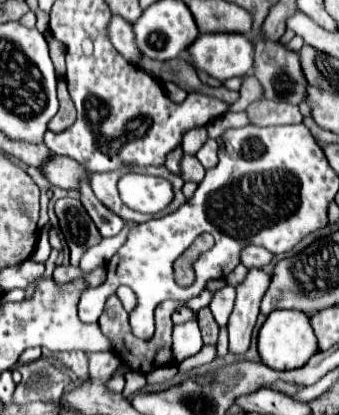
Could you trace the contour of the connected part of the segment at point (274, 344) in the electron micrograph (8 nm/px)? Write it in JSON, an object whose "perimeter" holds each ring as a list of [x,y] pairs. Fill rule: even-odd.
{"perimeter":[[[273,311],[263,323],[257,337],[257,351],[261,361],[277,371],[297,369],[309,361],[311,355],[317,353],[317,339],[311,329],[309,317],[301,311]]]}

